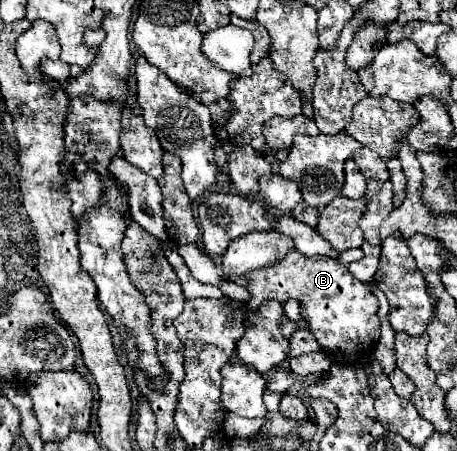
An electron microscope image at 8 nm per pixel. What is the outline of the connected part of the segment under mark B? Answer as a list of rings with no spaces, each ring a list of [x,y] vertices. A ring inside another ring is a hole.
[[[293,250],[275,266],[253,270],[231,280],[249,290],[251,298],[247,306],[251,310],[257,310],[263,302],[269,300],[279,300],[281,304],[285,304],[289,298],[299,300],[303,306],[301,316],[307,322],[305,330],[309,330],[317,338],[321,350],[333,356],[337,364],[365,366],[369,362],[363,358],[379,342],[381,336],[381,322],[377,316],[379,300],[361,280],[353,278],[347,266],[343,266],[339,260],[325,256],[307,258],[299,254],[299,250]]]

